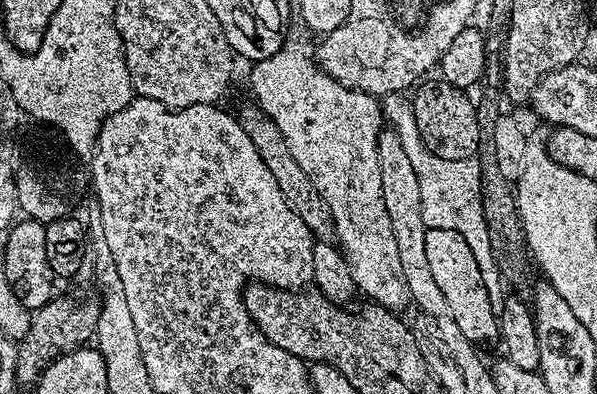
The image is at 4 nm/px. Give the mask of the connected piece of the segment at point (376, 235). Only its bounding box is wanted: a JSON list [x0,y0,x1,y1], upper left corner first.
[250,39,411,306]

